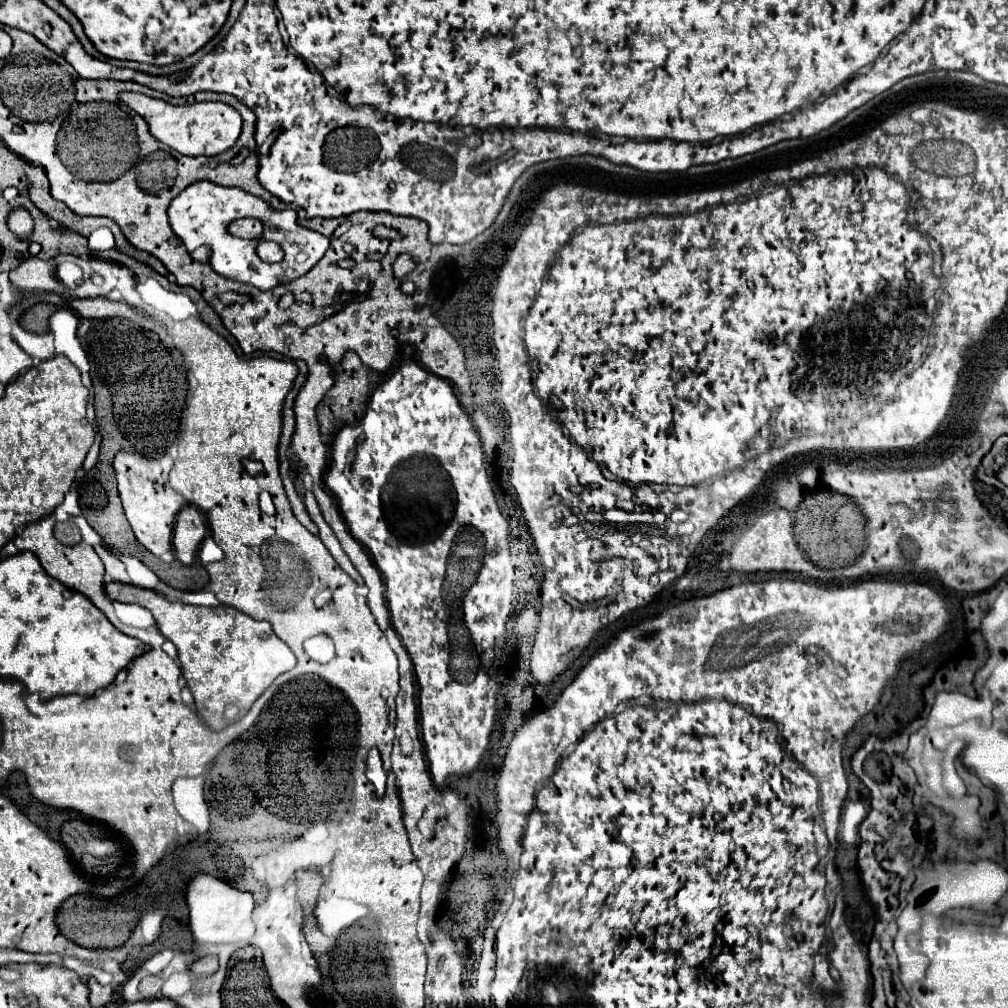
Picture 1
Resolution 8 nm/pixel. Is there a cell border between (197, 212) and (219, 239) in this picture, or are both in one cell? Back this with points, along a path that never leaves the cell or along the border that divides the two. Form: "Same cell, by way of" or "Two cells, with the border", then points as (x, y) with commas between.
Same cell, by way of (214, 220)

